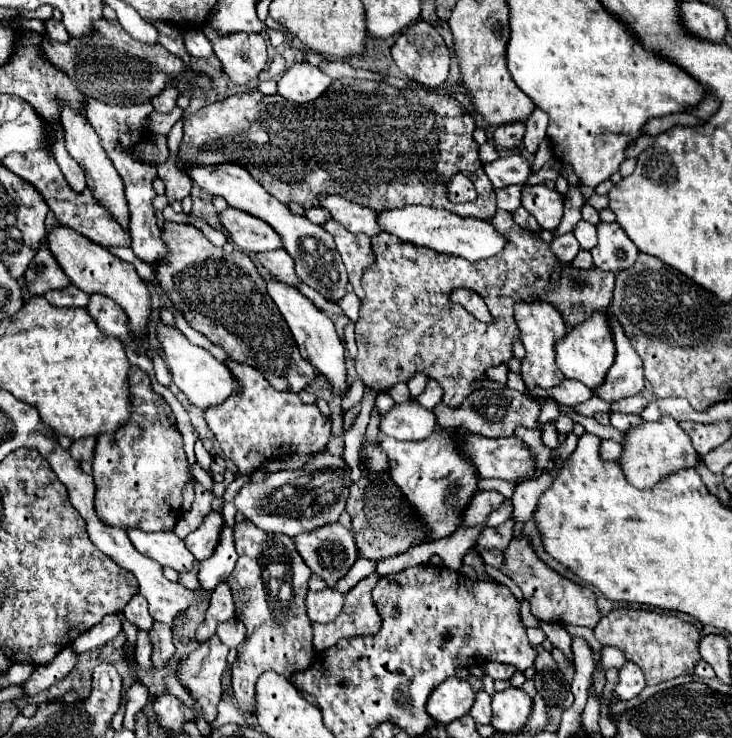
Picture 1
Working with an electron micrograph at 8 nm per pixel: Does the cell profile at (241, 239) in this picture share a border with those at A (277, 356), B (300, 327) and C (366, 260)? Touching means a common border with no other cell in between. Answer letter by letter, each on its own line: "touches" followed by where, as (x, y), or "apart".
A: touches (241, 251)
B: apart
C: apart

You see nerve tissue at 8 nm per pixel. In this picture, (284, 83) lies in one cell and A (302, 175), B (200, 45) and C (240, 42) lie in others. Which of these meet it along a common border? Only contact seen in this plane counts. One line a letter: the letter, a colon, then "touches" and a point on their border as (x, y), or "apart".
A: touches (304, 102)
B: apart
C: apart

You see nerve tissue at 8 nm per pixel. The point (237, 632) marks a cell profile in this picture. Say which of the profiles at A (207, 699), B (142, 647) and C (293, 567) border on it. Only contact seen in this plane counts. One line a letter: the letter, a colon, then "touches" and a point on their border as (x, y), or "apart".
A: touches (221, 640)
B: apart
C: touches (245, 629)

